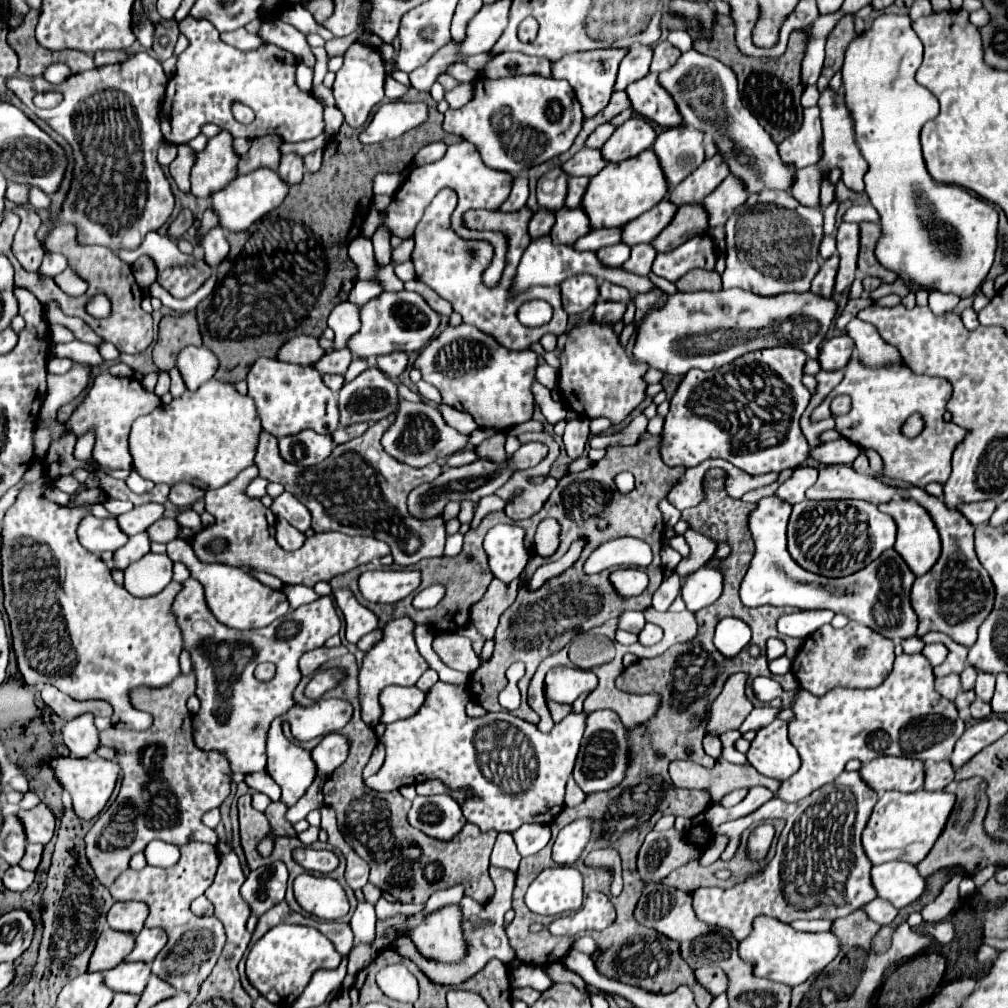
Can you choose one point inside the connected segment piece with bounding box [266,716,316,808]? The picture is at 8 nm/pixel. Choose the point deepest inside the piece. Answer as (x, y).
(291, 767)

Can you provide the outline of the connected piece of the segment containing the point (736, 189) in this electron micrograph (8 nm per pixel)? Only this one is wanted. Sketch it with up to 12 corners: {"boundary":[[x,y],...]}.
{"boundary":[[728,176],[702,206],[710,228],[722,226],[746,192]]}

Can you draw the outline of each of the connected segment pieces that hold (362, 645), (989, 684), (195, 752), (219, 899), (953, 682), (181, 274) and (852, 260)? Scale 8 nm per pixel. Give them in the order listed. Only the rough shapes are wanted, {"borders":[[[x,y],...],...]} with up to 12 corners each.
{"borders":[[[382,628],[364,634],[358,640],[362,652],[368,652],[370,646],[378,644],[384,636]],[[978,674],[974,692],[982,702],[994,694],[994,676]],[[194,674],[132,690],[144,732],[102,730],[124,772],[84,838],[110,888],[150,840],[216,842],[230,794],[192,742]],[[234,852],[220,860],[206,890],[226,928],[218,962],[240,962],[248,948],[250,908]],[[956,674],[936,680],[936,692],[954,700],[960,692],[960,676]],[[148,232],[135,250],[118,257],[133,265],[148,254],[158,284],[174,298],[194,294],[212,268],[200,256],[182,254],[176,242]],[[842,222],[836,232],[840,268],[836,292],[854,282],[858,226]]]}

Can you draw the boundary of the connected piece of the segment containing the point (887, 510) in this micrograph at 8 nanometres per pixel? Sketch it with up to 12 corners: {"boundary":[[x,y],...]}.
{"boundary":[[910,500],[878,510],[898,526],[896,552],[926,574],[940,558],[940,536],[930,514]]}

